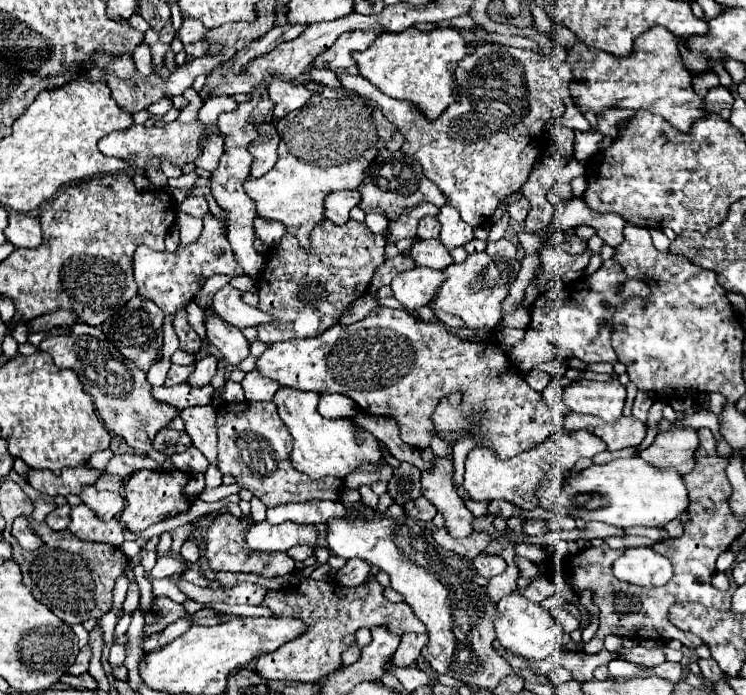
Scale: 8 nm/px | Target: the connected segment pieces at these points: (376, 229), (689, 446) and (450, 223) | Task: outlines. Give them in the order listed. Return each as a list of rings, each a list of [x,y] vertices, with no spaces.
[[[370,213],[365,217],[365,224],[368,229],[373,233],[384,233],[389,226],[389,220],[379,213]]]
[[[669,429],[665,433],[659,433],[655,441],[639,453],[641,459],[651,463],[657,469],[677,469],[681,475],[687,475],[693,465],[693,453],[699,439],[695,435],[695,429]]]
[[[443,205],[437,219],[441,221],[441,241],[447,249],[453,249],[453,247],[459,247],[459,245],[465,245],[473,239],[473,227],[467,225],[461,217],[459,217],[459,211],[455,211],[453,207],[447,207]]]

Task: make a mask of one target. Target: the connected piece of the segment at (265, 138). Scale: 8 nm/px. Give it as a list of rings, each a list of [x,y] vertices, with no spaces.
[[[265,123],[263,127],[259,127],[259,137],[249,149],[249,153],[253,155],[253,165],[251,165],[253,177],[263,177],[275,165],[277,145],[279,145],[279,135],[275,131],[275,125]]]

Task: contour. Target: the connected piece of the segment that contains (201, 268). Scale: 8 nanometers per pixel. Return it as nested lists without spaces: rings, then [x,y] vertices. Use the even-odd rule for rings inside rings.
[[[211,213],[205,219],[205,227],[201,237],[173,253],[169,251],[151,251],[149,247],[139,247],[135,253],[135,281],[139,285],[139,295],[155,301],[165,313],[175,313],[177,309],[185,307],[199,289],[199,277],[211,277],[215,273],[225,273],[229,277],[241,275],[243,269],[233,257],[233,251],[225,239],[225,225],[215,219]]]

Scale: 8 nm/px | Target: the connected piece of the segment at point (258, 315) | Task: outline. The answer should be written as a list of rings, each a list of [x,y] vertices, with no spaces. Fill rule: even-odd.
[[[227,285],[215,293],[211,307],[215,309],[215,313],[221,319],[225,319],[227,323],[233,323],[239,329],[247,327],[247,325],[259,325],[259,323],[271,321],[271,315],[245,305],[241,301],[241,291],[231,285]]]

